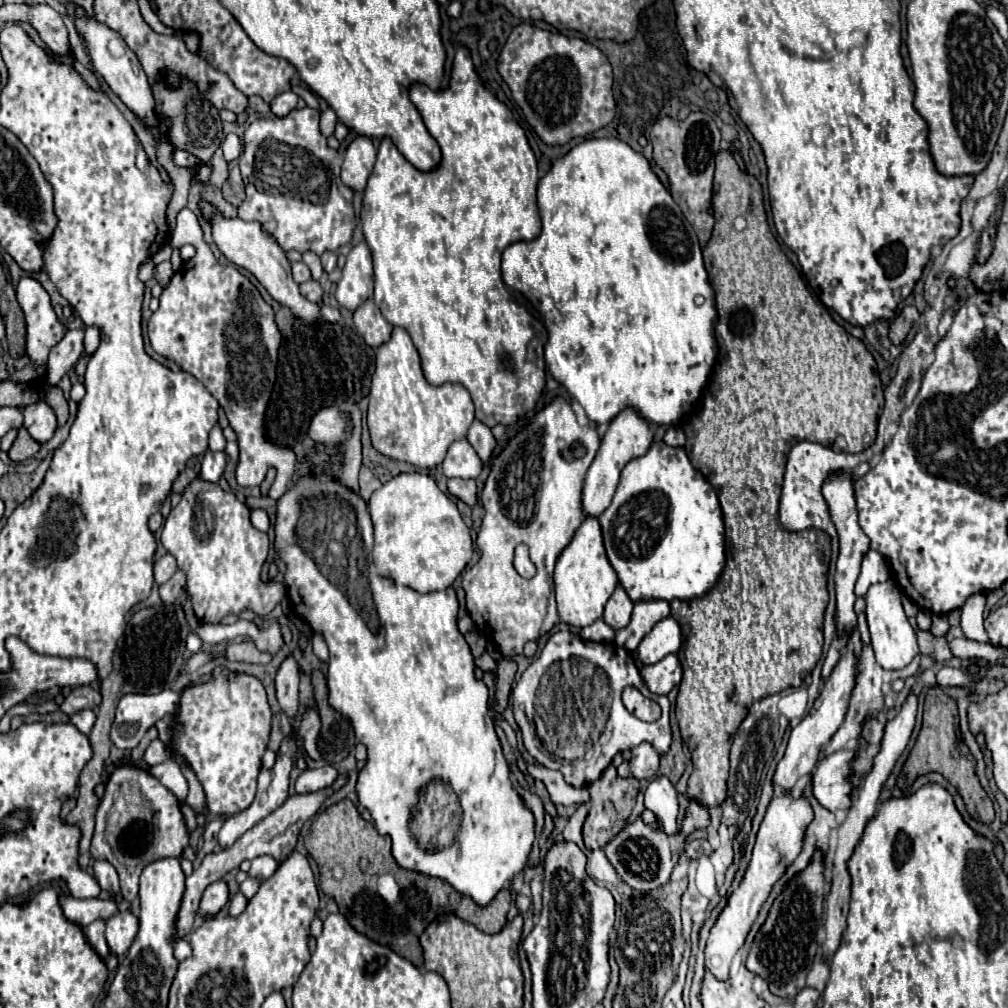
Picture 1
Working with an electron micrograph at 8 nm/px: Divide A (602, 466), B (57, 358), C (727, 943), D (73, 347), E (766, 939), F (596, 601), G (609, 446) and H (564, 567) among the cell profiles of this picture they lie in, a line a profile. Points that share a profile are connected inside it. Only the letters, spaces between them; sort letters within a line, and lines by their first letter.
A G
B D
C
E
F H

